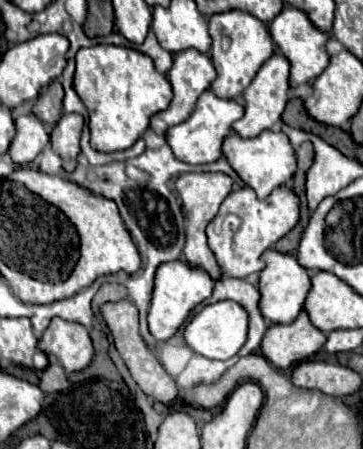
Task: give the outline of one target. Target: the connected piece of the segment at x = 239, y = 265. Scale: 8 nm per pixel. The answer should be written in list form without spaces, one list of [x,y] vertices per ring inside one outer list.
[[[242,187],[230,193],[206,229],[208,245],[214,251],[224,277],[244,279],[250,273],[262,271],[266,267],[266,263],[262,261],[262,253],[280,237],[284,237],[298,223],[298,219],[300,199],[290,187],[274,189],[274,193],[266,197],[266,201],[260,201],[250,187]]]

